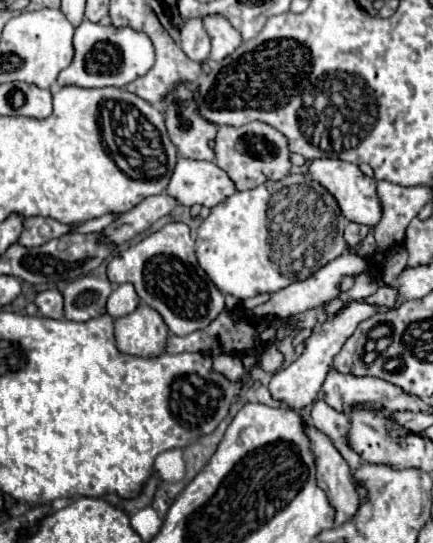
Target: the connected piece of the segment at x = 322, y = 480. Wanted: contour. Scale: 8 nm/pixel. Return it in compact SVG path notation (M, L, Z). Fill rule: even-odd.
M309 420L305 422L305 432L311 440L313 456L317 458L317 484L325 490L329 504L335 510L335 524L343 524L355 516L359 508L357 490L349 476L349 466L341 458L339 450L317 430Z

